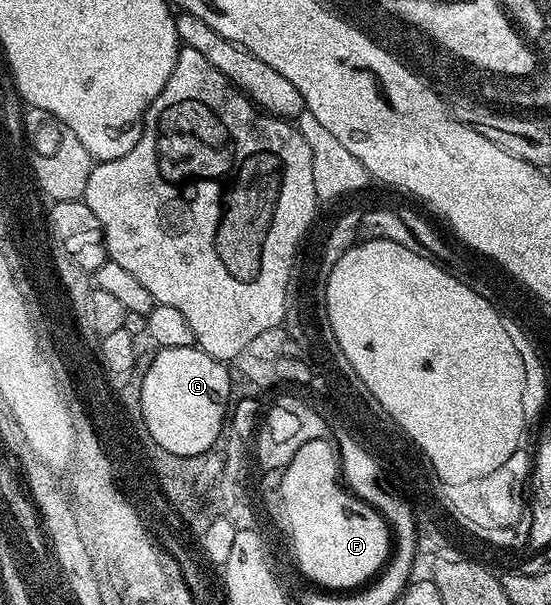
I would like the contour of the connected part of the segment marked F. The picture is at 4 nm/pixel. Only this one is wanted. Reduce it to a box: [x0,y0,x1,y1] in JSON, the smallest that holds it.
[282,439,391,589]

